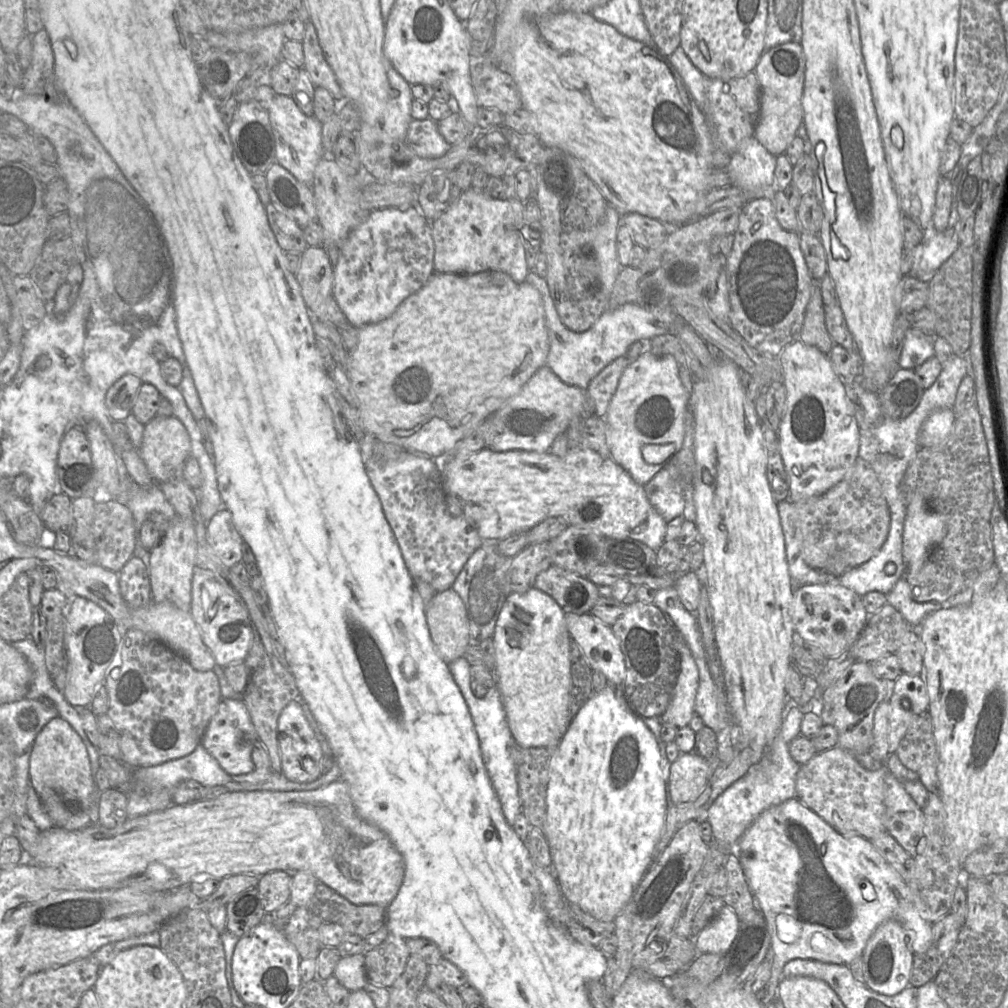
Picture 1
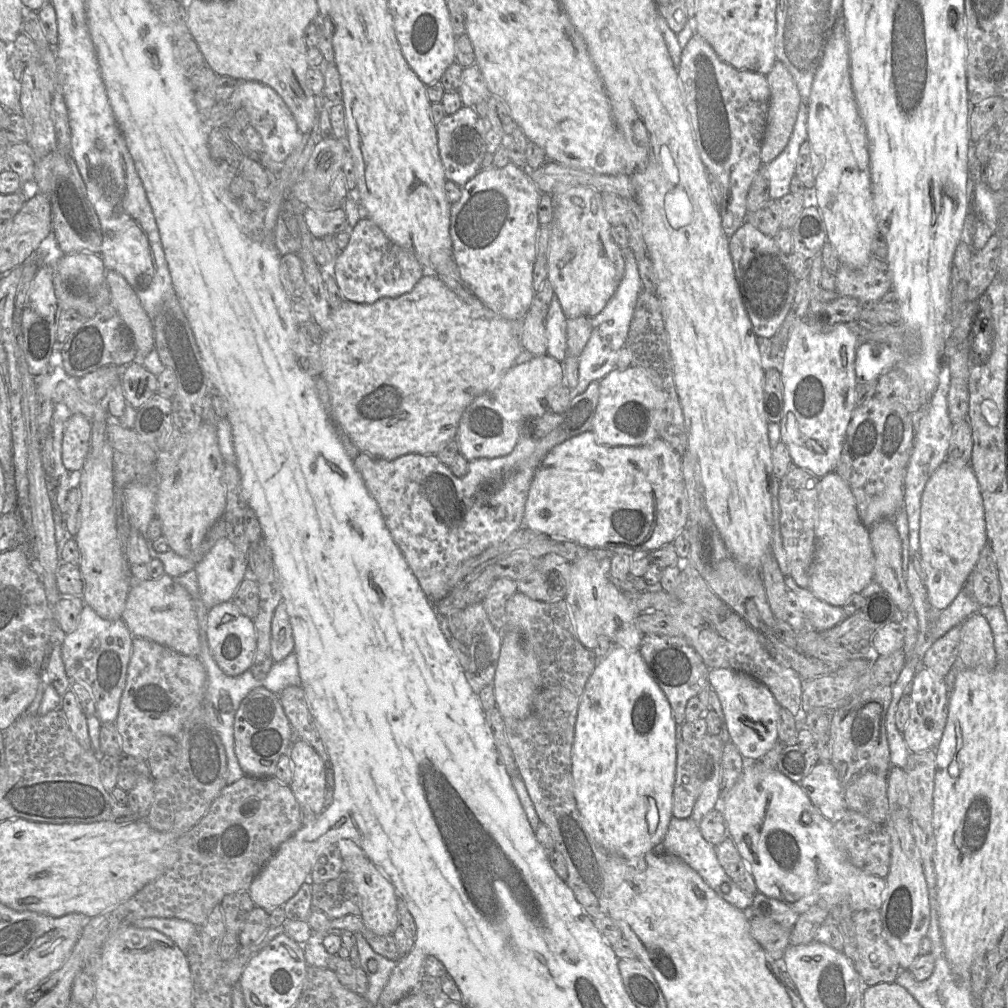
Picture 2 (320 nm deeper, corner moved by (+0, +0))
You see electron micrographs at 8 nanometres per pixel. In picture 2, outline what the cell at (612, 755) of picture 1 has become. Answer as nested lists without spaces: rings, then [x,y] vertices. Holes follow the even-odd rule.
[[[613,645],[608,654],[597,661],[580,700],[572,746],[572,775],[574,793],[581,818],[592,839],[603,849],[613,855],[624,858],[638,858],[647,853],[659,850],[672,818],[673,787],[676,768],[676,723],[673,719],[670,704],[648,673],[646,664],[639,651],[629,651],[624,647]]]

